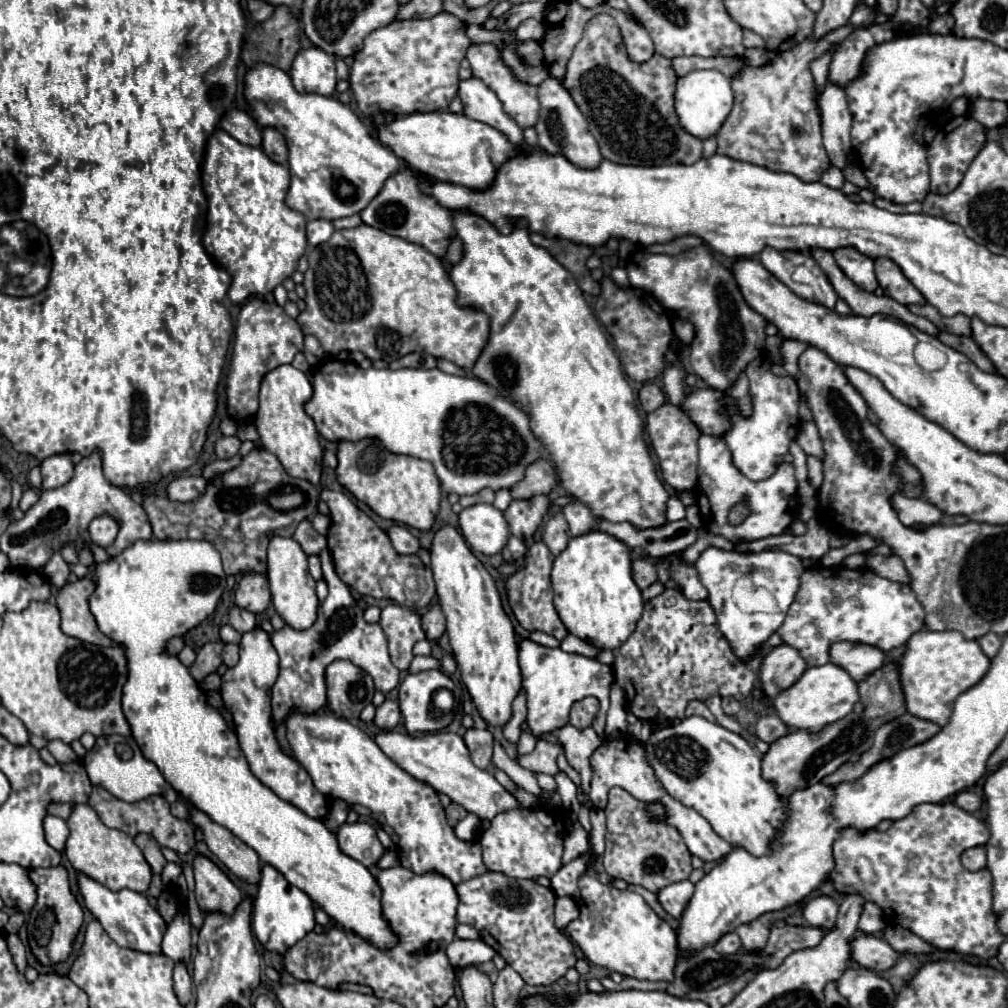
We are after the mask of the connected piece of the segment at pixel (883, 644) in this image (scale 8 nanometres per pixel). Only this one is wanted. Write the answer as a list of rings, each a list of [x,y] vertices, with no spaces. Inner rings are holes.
[[[810,567],[800,577],[800,589],[778,635],[804,657],[808,667],[818,667],[830,661],[830,647],[838,641],[866,643],[890,651],[906,645],[906,641],[922,627],[922,605],[918,605],[918,599],[908,585],[888,581],[870,571]]]

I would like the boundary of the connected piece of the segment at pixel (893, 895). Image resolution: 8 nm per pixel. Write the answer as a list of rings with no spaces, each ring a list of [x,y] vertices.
[[[920,805],[908,817],[894,821],[890,831],[886,833],[868,831],[866,835],[860,835],[854,829],[842,831],[842,837],[834,843],[836,869],[830,873],[830,881],[834,883],[838,893],[860,893],[866,901],[874,901],[876,905],[880,905],[886,917],[892,919],[890,923],[910,929],[914,935],[938,949],[988,959],[996,955],[1000,943],[1006,939],[998,931],[996,915],[992,911],[992,875],[988,869],[970,873],[960,863],[962,849],[986,845],[988,839],[990,829],[986,827],[986,823],[960,809],[958,805]]]

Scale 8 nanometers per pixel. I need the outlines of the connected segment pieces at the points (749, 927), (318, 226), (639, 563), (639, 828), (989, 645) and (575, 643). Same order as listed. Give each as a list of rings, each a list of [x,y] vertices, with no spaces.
[[[752,921],[752,923],[746,923],[746,925],[740,925],[736,929],[736,933],[740,935],[742,939],[742,945],[746,951],[762,951],[768,943],[768,937],[770,937],[770,927],[762,925],[760,921]]]
[[[314,219],[314,221],[308,221],[306,231],[308,231],[308,241],[312,245],[320,245],[320,243],[324,243],[324,241],[330,239],[334,227],[326,219]]]
[[[642,557],[634,559],[632,561],[632,577],[634,577],[634,583],[640,589],[646,589],[652,583],[656,583],[656,565],[654,565],[654,561],[648,561],[648,559],[642,559]]]
[[[628,795],[620,805],[614,803],[614,799],[608,799],[604,813],[608,821],[602,863],[608,875],[614,879],[624,879],[632,885],[644,885],[652,893],[658,893],[662,887],[690,877],[690,851],[680,833],[670,825],[650,821],[652,815],[662,815],[662,805],[642,805],[642,801],[636,801]]]
[[[988,633],[986,637],[980,637],[978,643],[980,643],[984,655],[986,655],[988,659],[994,659],[996,653],[998,653],[998,649],[1000,649],[1000,645],[1002,645],[1002,639],[1000,639],[998,635],[994,635],[994,633]]]
[[[566,635],[564,641],[560,643],[560,649],[566,651],[566,653],[580,653],[580,655],[584,655],[588,659],[598,659],[598,653],[602,651],[596,645],[584,641],[584,639],[578,639],[574,635]]]

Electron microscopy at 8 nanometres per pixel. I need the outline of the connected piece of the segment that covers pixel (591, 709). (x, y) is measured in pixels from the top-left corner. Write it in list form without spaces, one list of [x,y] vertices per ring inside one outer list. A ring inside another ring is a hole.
[[[586,697],[586,701],[580,701],[578,705],[574,705],[572,715],[570,715],[570,723],[578,729],[584,729],[592,723],[596,711],[598,711],[598,699]]]

